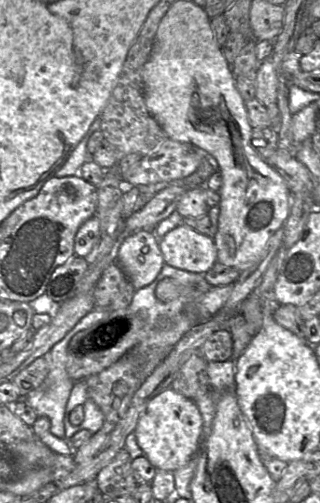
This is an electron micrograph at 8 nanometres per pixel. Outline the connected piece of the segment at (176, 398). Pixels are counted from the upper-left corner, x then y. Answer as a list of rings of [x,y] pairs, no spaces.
[[[169,387],[149,401],[134,434],[144,456],[153,466],[174,472],[198,453],[203,439],[203,419],[193,400]]]

